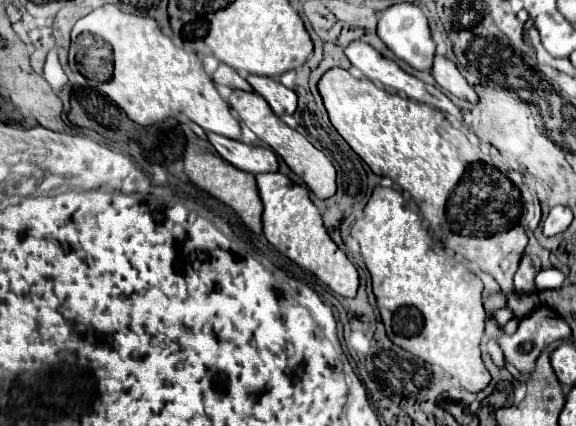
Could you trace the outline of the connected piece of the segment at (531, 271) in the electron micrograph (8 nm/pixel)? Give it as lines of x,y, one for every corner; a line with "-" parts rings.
525,254
523,256
523,260
521,260
521,264
519,264
519,270
517,270
517,274
515,274
515,292
535,292
537,288
535,288
535,274
537,274
537,270
535,270
535,266
533,266
533,260

